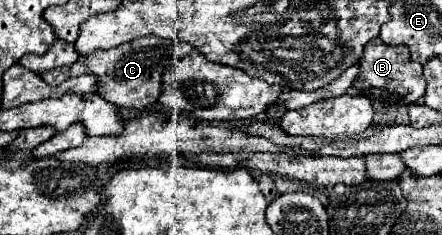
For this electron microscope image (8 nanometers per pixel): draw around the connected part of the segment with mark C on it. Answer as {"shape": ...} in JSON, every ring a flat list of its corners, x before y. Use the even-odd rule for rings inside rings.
{"shape":[[145,36,137,38,133,42,109,48,109,50,97,50,91,56,81,56,75,64,65,68,55,68,51,72,43,72,41,78,49,86,59,86,67,78,75,78,81,74,93,74,97,80,97,94,105,98,107,102,121,106,121,108,145,108,153,104,161,94,161,74,179,60,179,56,187,56,193,50,187,42,175,42,175,40,163,40,157,36]]}

